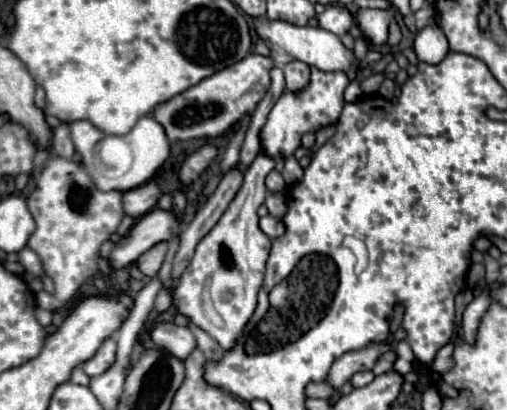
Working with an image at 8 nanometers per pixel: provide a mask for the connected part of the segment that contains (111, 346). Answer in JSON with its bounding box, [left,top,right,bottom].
[81,339,115,377]

